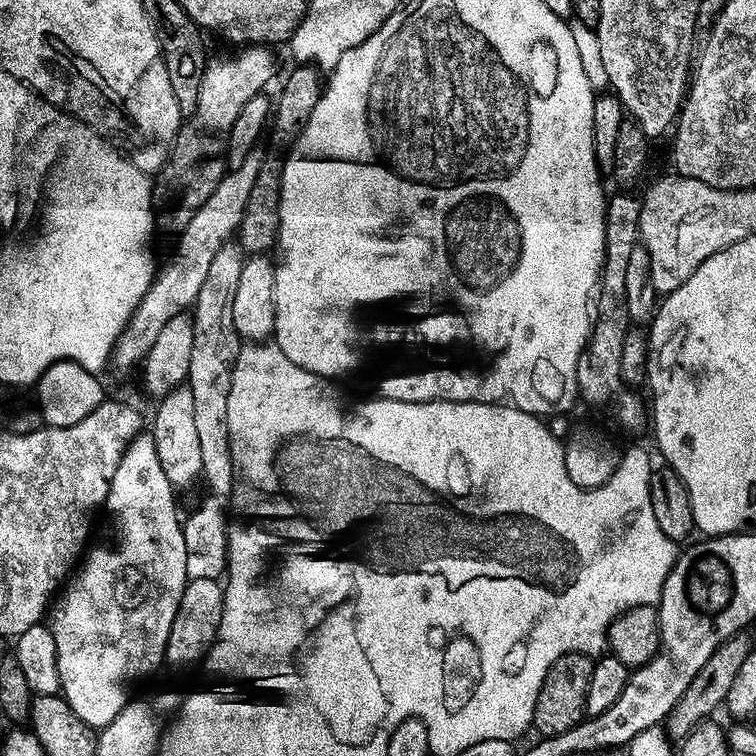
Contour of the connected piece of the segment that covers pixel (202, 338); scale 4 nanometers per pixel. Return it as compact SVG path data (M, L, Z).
M222 243L210 262L210 270L202 281L202 290L198 290L195 305L190 312L194 342L190 346L190 370L186 387L194 394L194 427L198 433L198 447L202 450L202 480L208 483L212 491L209 493L216 498L230 495L234 481L232 447L228 441L228 424L224 419L232 369L236 353L242 346L234 330L232 295L237 289L238 274L242 274L244 262L245 257L237 243Z

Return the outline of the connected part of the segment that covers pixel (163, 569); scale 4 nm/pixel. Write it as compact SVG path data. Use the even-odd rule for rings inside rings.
M138 434L128 441L128 449L118 462L118 470L114 470L106 501L108 516L112 519L112 540L87 549L78 571L63 589L64 597L55 601L56 609L55 604L51 609L50 627L56 647L60 692L70 710L74 710L74 714L93 730L114 722L118 713L128 705L128 691L132 683L150 675L159 664L165 663L166 642L170 638L184 588L189 582L186 538L182 516L176 513L175 495L177 493L158 462L151 435Z

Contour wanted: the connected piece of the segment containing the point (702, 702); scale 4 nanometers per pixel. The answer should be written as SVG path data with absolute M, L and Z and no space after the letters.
M747 631L735 632L726 642L722 642L718 646L718 650L714 650L714 654L710 654L706 666L702 666L702 670L698 670L698 674L694 674L694 682L690 682L690 686L686 686L686 694L682 694L682 698L678 698L678 702L668 715L666 731L669 740L673 742L685 740L694 730L694 726L715 717L717 715L715 712L719 708L721 711L722 705L730 694L730 686L734 686L734 678L738 674L738 670L742 670L742 662L746 662L746 658L753 651L754 644L748 635Z

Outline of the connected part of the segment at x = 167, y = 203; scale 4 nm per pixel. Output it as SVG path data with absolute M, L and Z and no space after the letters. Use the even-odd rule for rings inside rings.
M244 46L233 56L212 56L202 74L202 86L198 86L198 102L194 106L191 116L181 123L176 139L173 140L168 153L168 160L160 167L154 180L154 224L157 229L164 232L178 234L194 218L198 206L214 194L218 182L224 177L226 171L226 153L230 130L234 126L238 114L242 114L242 106L250 102L250 98L261 95L264 87L272 80L276 72L276 60L272 57L273 49L268 46Z

